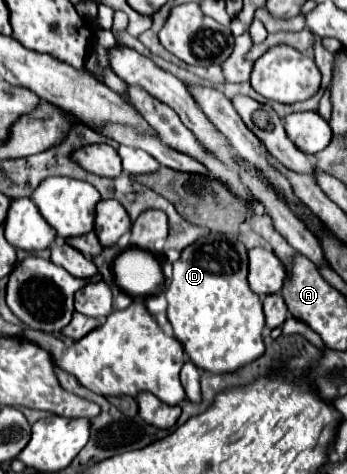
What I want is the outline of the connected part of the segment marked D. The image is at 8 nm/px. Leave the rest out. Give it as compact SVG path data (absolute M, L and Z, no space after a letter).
M222 235L200 237L174 263L170 285L164 291L168 321L172 323L174 337L184 345L186 355L198 369L234 373L264 355L262 301L250 291L246 275L246 247L240 241L230 243Z

